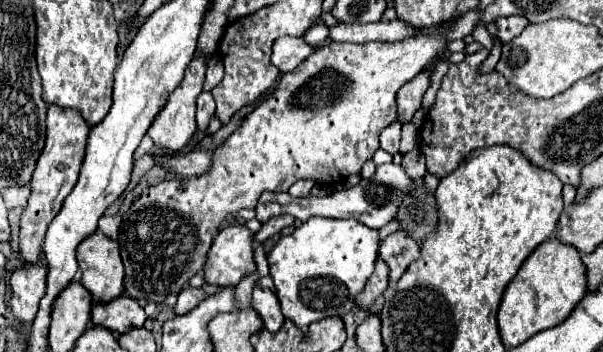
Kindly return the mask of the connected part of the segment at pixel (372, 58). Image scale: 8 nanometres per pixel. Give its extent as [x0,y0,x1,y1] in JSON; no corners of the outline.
[120,20,456,304]

